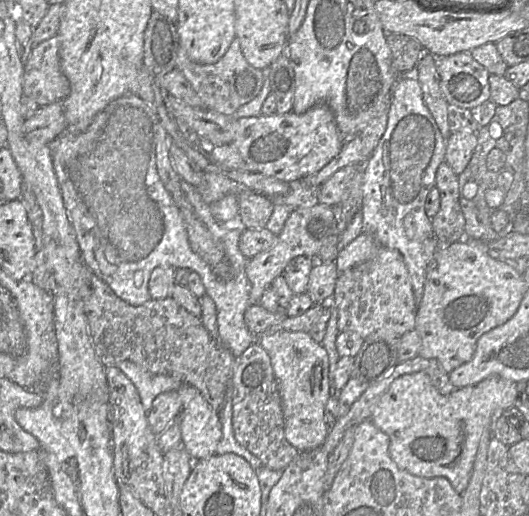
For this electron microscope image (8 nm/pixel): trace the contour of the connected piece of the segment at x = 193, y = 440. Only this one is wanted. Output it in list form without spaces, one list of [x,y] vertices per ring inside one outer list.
[[[182,383],[177,391],[182,402],[180,426],[183,447],[192,459],[214,455],[222,437],[218,411],[188,383]]]

